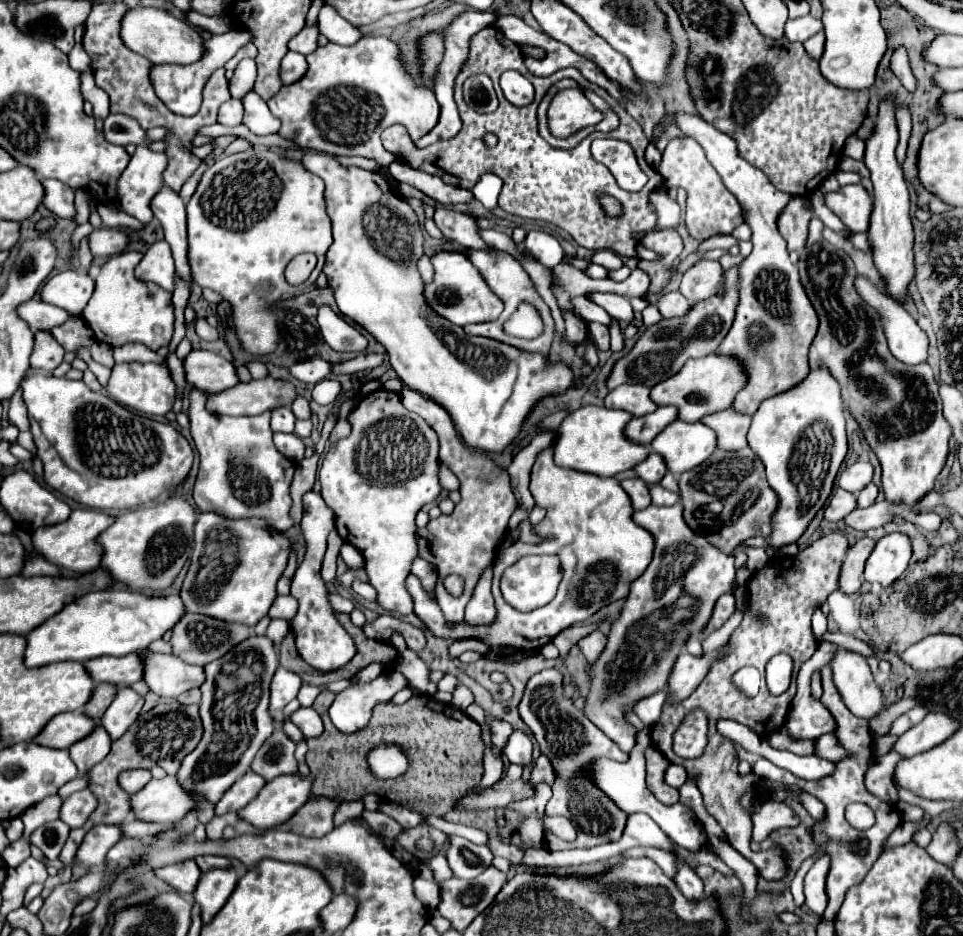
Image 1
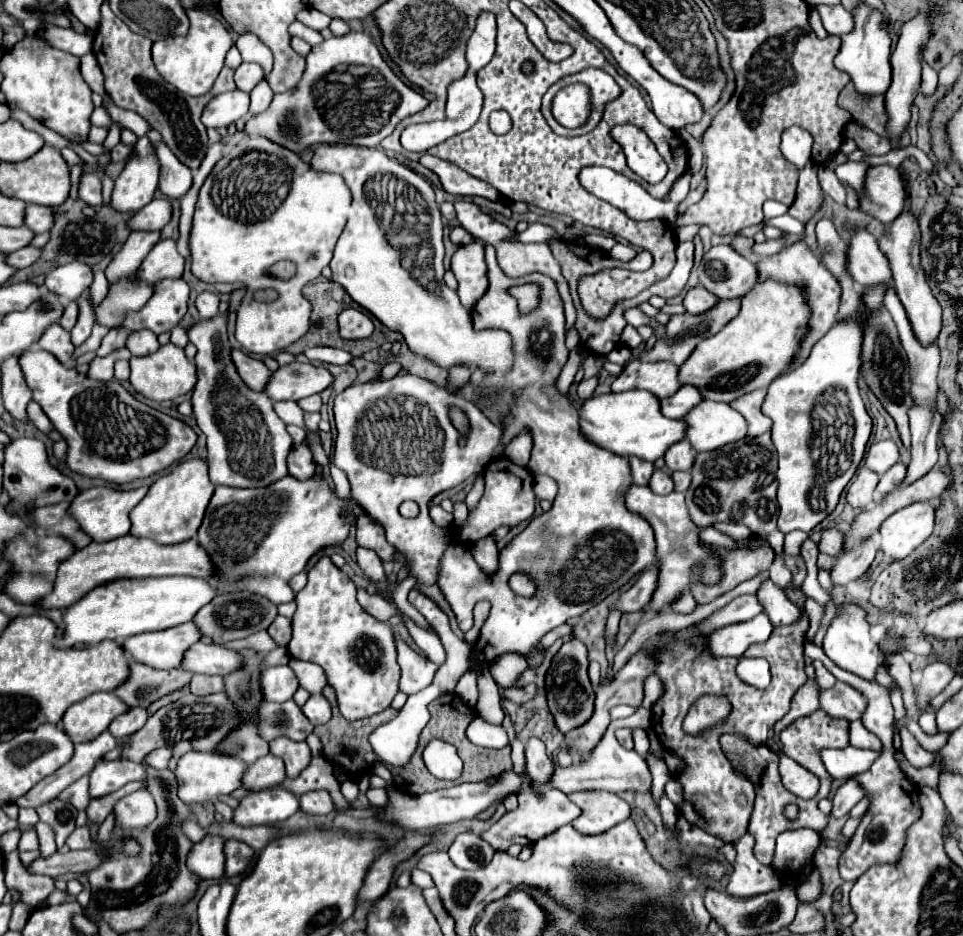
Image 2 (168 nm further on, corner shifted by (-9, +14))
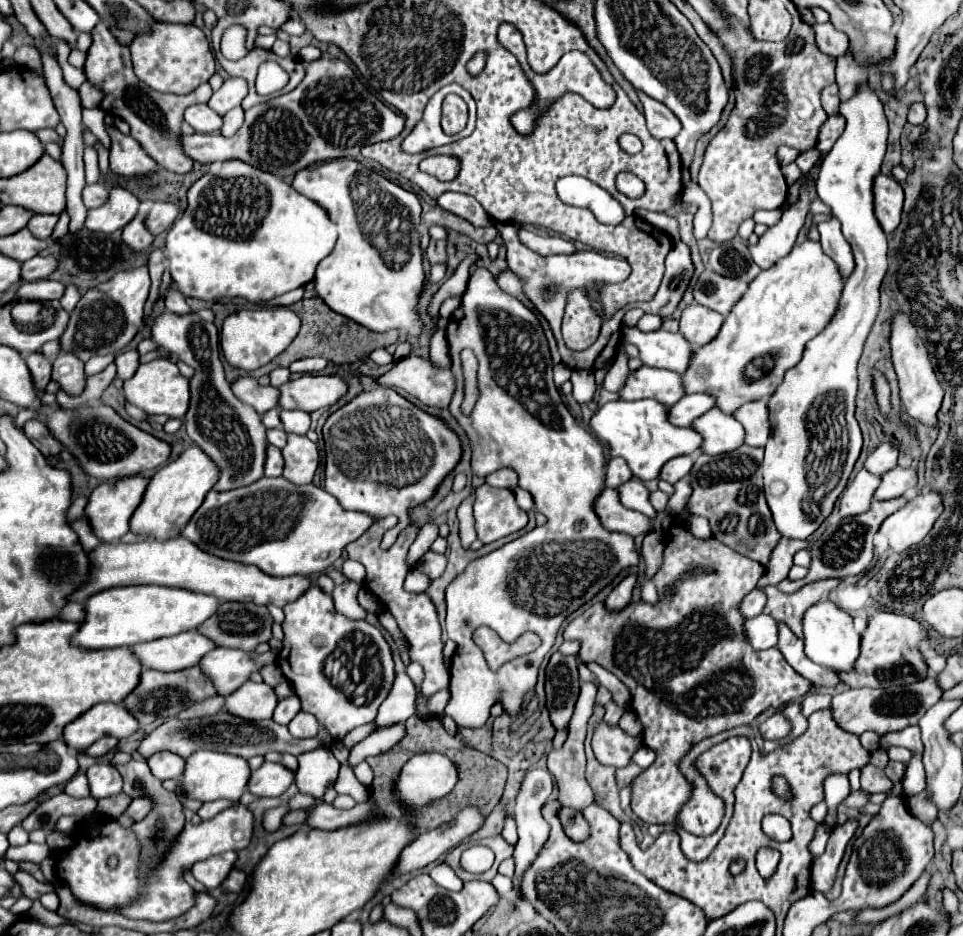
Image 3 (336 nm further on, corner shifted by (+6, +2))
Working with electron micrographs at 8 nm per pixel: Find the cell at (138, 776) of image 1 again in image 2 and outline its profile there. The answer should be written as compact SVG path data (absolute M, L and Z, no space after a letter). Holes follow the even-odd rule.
M155 749L153 753L149 753L147 755L147 763L151 765L151 767L155 767L155 769L165 769L167 765L169 765L169 759L173 757L173 753L171 753L171 749Z

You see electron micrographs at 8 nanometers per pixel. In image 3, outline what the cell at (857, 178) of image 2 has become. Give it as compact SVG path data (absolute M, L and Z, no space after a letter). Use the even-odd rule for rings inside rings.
M862 83L860 89L856 89L854 97L840 103L840 115L846 119L846 129L836 141L836 145L832 147L832 151L822 161L820 177L816 181L816 191L818 197L832 209L834 217L842 223L842 233L852 247L856 269L852 277L848 277L844 283L840 305L832 321L818 337L814 337L806 345L800 363L788 369L784 381L768 399L768 421L772 433L766 443L766 455L764 455L764 493L778 533L788 539L808 539L822 525L822 521L830 515L838 495L844 491L852 467L860 455L862 433L854 419L854 399L858 385L856 367L862 357L866 337L880 309L880 285L888 267L886 235L880 229L872 209L872 179L880 173L880 165L886 153L888 121L884 117L876 91L868 83ZM812 447L814 447L814 461L810 463L808 455Z

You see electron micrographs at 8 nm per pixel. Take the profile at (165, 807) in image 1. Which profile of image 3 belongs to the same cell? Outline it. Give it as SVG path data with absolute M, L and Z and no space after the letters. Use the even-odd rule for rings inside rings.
M196 751L186 759L186 767L180 779L180 791L186 799L198 799L202 803L216 799L238 801L246 789L248 777L250 777L250 769L246 759L232 757L226 753L216 753L216 751Z

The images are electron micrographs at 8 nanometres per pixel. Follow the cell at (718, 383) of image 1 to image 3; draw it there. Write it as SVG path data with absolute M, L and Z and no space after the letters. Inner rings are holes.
M804 241L802 245L794 245L792 251L790 251L786 257L782 257L780 261L776 261L770 269L762 271L762 273L748 285L748 291L742 295L742 299L732 307L730 315L724 319L718 335L716 335L710 343L706 343L706 345L702 345L702 347L696 347L696 349L692 351L692 355L690 355L690 365L688 365L688 369L682 373L684 391L686 391L686 393L706 393L706 395L712 395L712 397L716 399L716 407L718 407L720 411L724 411L724 413L734 413L742 403L748 403L748 401L756 401L756 399L764 399L764 397L768 399L768 397L776 391L776 387L782 383L784 373L802 359L804 345L806 345L810 339L814 339L814 337L828 325L828 321L832 319L832 313L836 311L838 299L840 299L840 293L842 293L842 285L844 285L844 281L842 281L842 277L840 277L840 273L838 273L838 269L836 269L834 261L832 261L828 255L824 255L824 251L820 249L820 243L818 243L818 241Z

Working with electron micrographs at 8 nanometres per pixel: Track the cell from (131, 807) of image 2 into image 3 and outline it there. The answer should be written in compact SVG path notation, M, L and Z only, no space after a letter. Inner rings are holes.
M140 797L140 799L134 799L134 801L128 805L128 809L126 809L124 813L126 813L128 817L132 817L134 821L140 821L140 819L146 817L146 813L148 813L150 807L152 807L152 805L148 805L148 799Z

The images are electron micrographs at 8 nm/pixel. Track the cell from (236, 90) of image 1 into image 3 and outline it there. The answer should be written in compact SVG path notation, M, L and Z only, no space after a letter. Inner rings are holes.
M228 77L224 85L210 97L208 105L216 109L216 113L226 115L230 109L238 107L246 95L248 95L248 83L242 77Z

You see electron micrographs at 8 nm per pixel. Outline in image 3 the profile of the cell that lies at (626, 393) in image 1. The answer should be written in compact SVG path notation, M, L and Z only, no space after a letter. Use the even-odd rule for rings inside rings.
M648 365L632 371L618 391L620 399L656 399L664 407L672 407L682 395L684 389L678 373Z

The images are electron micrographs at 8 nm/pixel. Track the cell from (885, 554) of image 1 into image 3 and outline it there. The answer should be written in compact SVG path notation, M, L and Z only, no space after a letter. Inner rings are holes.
M924 491L916 495L912 501L908 501L902 509L892 513L882 523L880 533L886 535L894 553L902 553L904 549L920 543L926 537L940 513L940 495L936 491Z

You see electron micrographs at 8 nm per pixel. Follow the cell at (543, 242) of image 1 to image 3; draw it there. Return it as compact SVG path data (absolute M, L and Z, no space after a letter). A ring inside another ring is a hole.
M468 255L468 257L464 259L464 263L458 265L458 269L454 271L454 275L452 275L448 281L444 281L444 285L440 287L440 291L434 295L432 305L430 305L430 313L434 315L434 321L436 321L436 317L438 317L438 305L440 305L446 297L450 297L450 295L460 295L460 293L466 291L468 269L476 263L476 259L478 259L476 255Z

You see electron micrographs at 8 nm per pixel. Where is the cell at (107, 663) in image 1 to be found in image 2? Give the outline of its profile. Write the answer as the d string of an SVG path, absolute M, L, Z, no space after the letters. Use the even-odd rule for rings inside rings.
M191 621L187 625L177 625L175 629L129 637L123 647L139 663L155 669L173 669L181 665L183 653L201 637L199 627Z

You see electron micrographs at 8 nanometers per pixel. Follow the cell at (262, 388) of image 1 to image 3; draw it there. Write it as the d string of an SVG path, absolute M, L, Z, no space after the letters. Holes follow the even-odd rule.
M302 375L278 387L282 409L302 409L316 411L334 405L344 393L346 383L338 375Z

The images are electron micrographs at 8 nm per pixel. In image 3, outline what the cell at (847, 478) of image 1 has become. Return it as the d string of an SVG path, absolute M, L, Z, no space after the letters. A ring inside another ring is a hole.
M882 443L872 455L868 455L864 469L874 475L884 475L886 471L896 467L896 459L898 459L898 451L890 443Z

